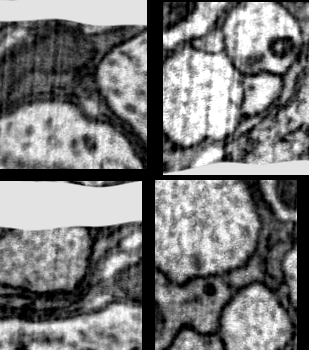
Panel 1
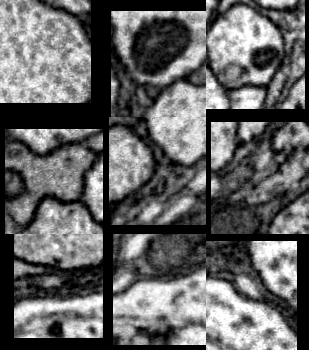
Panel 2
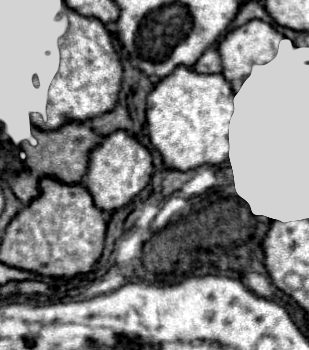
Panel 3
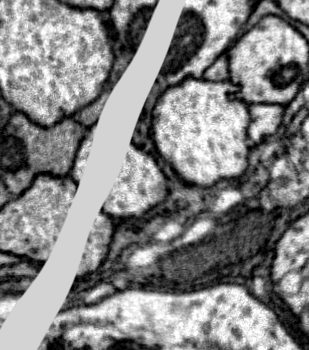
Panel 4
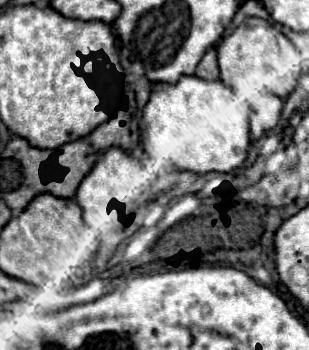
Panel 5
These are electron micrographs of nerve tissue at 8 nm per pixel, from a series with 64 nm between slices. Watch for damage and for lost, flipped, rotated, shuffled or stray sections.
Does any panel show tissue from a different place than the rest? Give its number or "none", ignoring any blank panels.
none

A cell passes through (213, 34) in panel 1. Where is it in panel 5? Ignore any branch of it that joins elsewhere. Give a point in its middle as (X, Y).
(207, 68)

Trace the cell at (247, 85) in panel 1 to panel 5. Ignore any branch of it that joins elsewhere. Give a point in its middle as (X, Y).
(264, 111)

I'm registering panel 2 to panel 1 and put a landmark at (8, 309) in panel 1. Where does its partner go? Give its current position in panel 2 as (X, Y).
(36, 286)

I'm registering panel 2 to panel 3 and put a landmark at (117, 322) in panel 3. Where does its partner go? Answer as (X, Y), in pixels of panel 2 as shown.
(128, 321)

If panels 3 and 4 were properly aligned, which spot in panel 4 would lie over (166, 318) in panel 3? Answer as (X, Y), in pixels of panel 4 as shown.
(177, 320)

